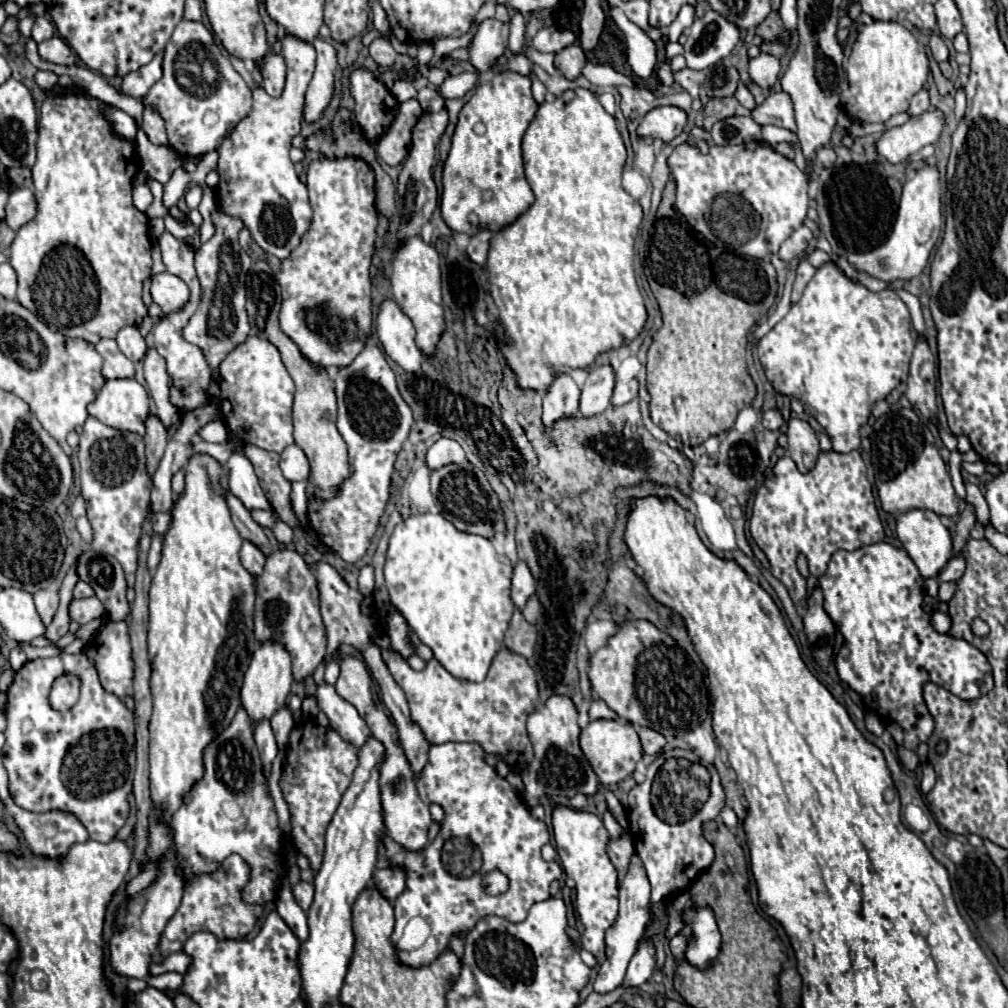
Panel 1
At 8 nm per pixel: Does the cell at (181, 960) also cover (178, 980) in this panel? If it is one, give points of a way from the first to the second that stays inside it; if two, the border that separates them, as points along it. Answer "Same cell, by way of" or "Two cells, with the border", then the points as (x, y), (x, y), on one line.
Two cells, with the border (149, 974), (153, 974), (155, 976), (166, 972), (179, 972), (180, 974), (184, 975)

